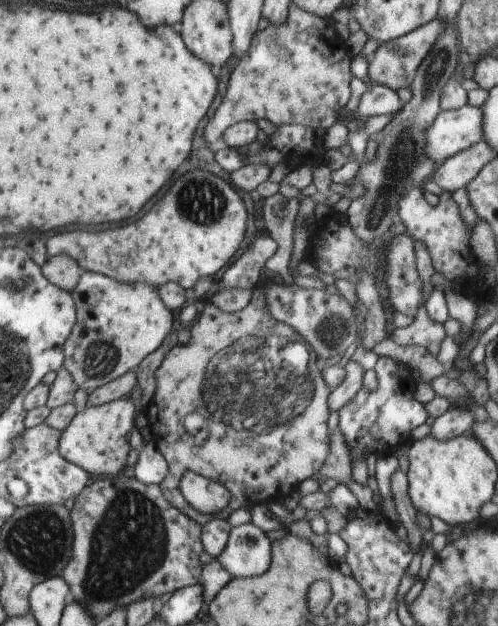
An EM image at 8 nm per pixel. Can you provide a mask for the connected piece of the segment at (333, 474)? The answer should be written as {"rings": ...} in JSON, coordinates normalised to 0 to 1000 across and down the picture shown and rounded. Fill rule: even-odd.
{"rings":[[[671,681],[665,690],[665,722],[661,735],[649,744],[645,754],[647,760],[669,764],[679,773],[697,775],[705,760],[705,728],[701,728],[701,716],[697,706],[685,693],[685,687]]]}

